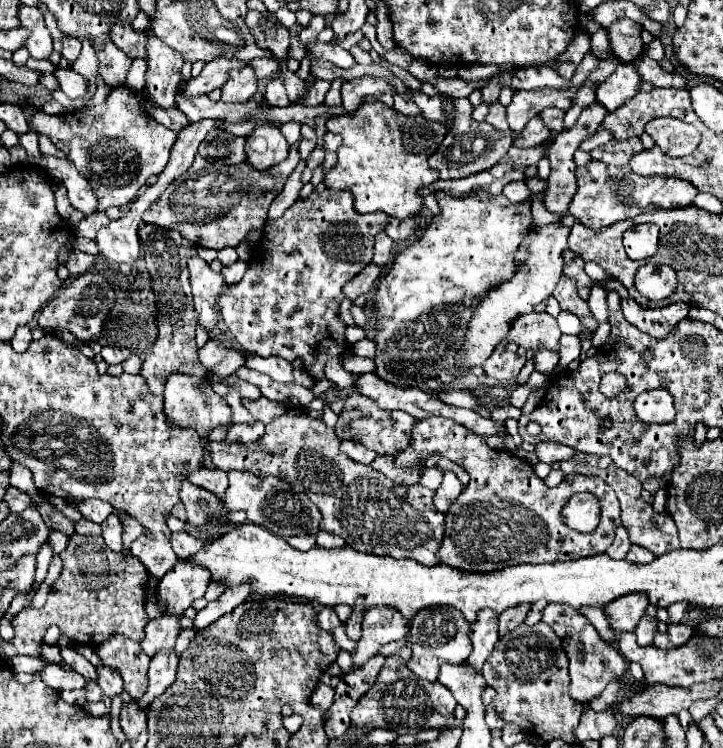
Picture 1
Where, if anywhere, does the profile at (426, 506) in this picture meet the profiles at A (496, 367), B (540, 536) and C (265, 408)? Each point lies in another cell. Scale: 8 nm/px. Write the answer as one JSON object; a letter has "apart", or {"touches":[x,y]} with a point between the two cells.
{"A":"apart","B":{"touches":[442,539]},"C":{"touches":[278,416]}}

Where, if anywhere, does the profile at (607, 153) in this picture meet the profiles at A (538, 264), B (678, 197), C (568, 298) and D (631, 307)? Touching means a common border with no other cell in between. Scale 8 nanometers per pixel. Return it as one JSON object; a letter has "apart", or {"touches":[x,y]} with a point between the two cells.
{"A":"apart","B":{"touches":[609,163]},"C":"apart","D":"apart"}

